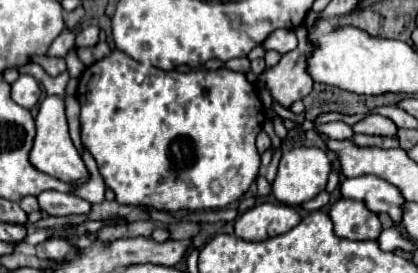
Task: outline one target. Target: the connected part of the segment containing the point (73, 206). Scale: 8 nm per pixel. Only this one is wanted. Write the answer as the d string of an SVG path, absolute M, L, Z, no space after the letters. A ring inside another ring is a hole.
M46 190L38 196L40 210L52 216L68 216L68 214L88 214L92 204L72 196L72 194L62 194L58 190Z

